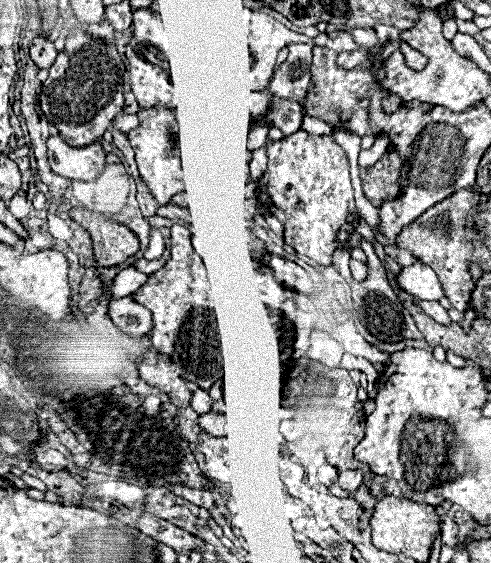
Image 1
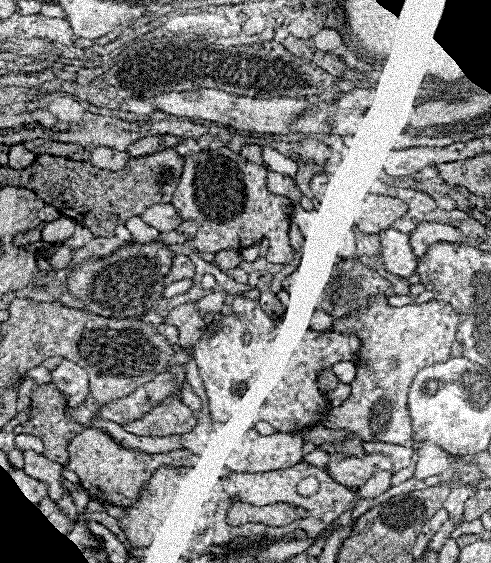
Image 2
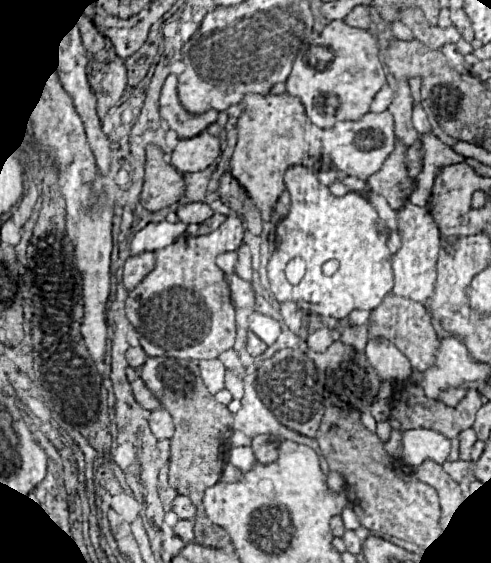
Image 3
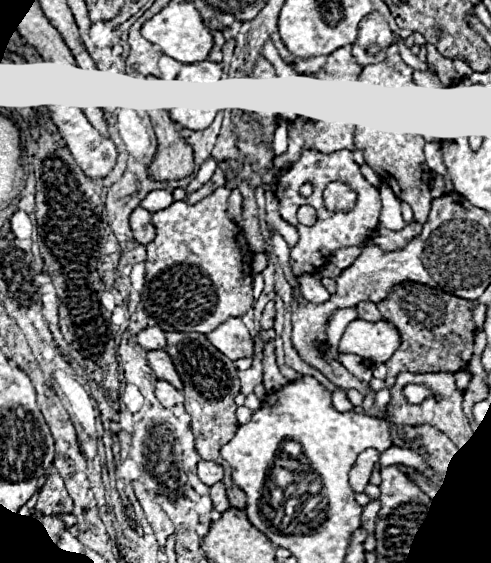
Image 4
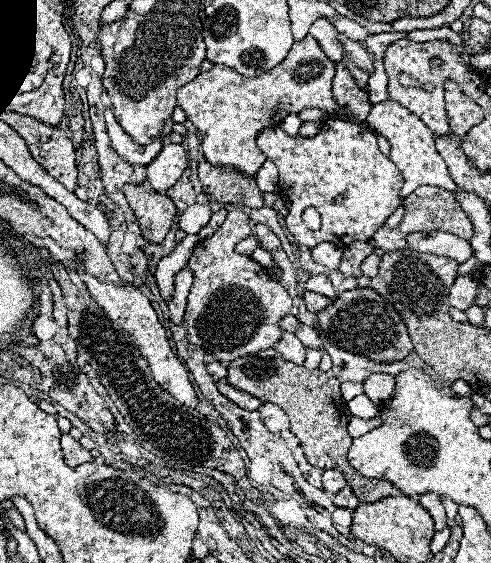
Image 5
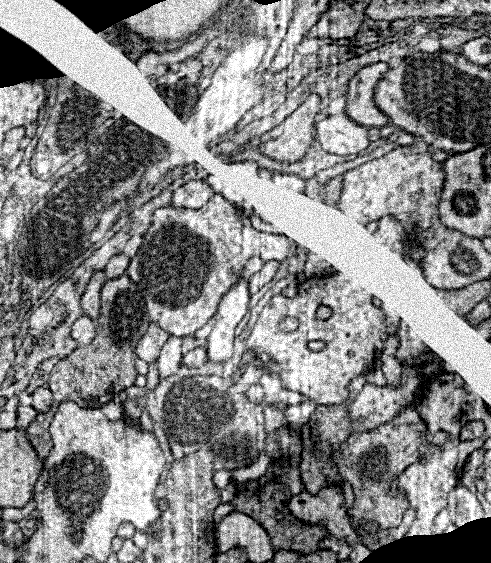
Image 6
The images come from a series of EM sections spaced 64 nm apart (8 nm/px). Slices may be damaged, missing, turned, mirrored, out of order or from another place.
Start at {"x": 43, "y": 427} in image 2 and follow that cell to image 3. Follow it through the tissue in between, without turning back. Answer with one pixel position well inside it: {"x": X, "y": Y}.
{"x": 412, "y": 409}

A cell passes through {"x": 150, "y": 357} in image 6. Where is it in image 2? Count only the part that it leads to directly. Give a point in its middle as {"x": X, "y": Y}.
{"x": 160, "y": 217}

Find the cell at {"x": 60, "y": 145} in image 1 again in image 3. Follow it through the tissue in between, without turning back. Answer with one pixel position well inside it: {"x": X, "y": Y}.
{"x": 180, "y": 121}

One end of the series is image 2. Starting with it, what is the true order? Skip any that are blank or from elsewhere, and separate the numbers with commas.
2, 5, 3, 6, 1, 4

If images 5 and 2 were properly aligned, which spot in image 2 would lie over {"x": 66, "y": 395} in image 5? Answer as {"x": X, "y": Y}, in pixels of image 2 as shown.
{"x": 260, "y": 14}

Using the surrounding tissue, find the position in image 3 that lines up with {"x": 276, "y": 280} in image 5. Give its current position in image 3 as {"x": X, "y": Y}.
{"x": 232, "y": 307}

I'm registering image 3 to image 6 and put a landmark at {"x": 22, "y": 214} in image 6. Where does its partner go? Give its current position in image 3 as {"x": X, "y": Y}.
{"x": 33, "y": 381}

